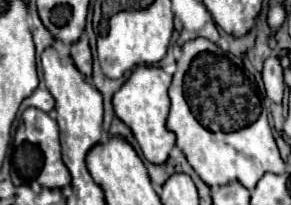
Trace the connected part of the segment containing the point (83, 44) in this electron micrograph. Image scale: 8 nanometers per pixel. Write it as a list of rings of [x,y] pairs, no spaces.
[[[80,37],[80,41],[70,45],[70,55],[72,55],[76,67],[86,77],[90,77],[90,73],[92,73],[92,53],[90,53],[90,43],[88,43],[86,37]]]

